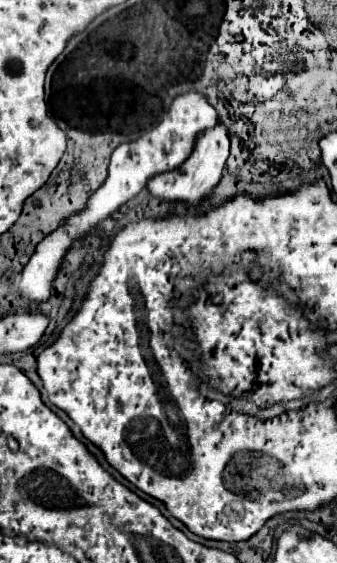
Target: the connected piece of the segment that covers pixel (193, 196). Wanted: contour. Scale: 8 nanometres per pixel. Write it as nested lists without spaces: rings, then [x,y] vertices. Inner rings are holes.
[[[218,121],[214,127],[198,133],[194,149],[192,149],[192,155],[188,157],[188,161],[184,161],[178,169],[154,175],[152,179],[148,179],[146,189],[154,197],[160,197],[160,199],[182,199],[182,201],[188,201],[188,203],[196,205],[202,197],[212,193],[212,189],[220,181],[222,169],[224,169],[226,159],[228,159],[228,149],[230,149],[228,127]]]

